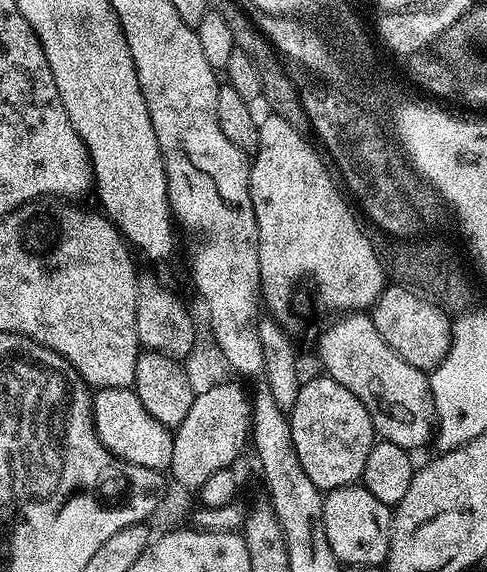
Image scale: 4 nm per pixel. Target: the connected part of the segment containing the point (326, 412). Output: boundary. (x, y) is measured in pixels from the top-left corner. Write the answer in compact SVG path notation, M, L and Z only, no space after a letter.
M319 374L319 379L307 378L296 397L296 405L288 413L292 429L292 445L296 445L296 457L304 465L312 485L325 493L357 484L364 473L364 461L374 447L376 436L368 409L344 385Z

